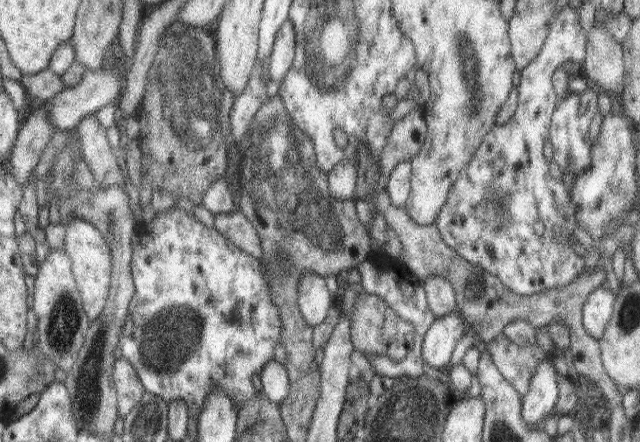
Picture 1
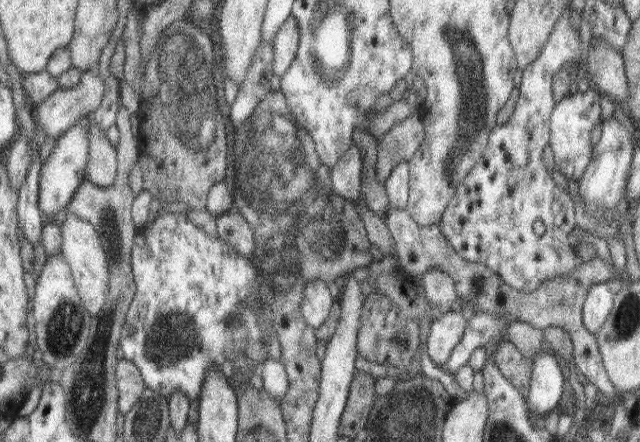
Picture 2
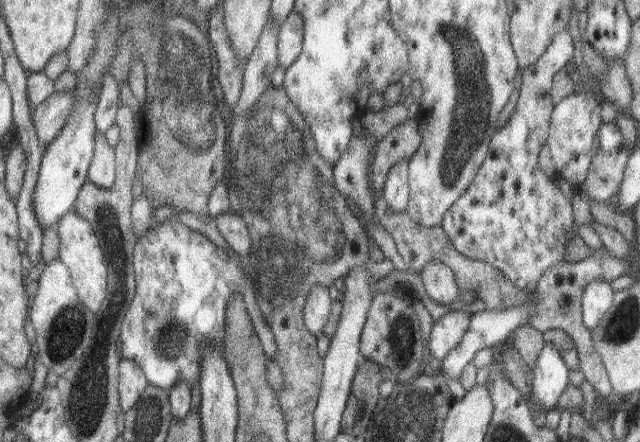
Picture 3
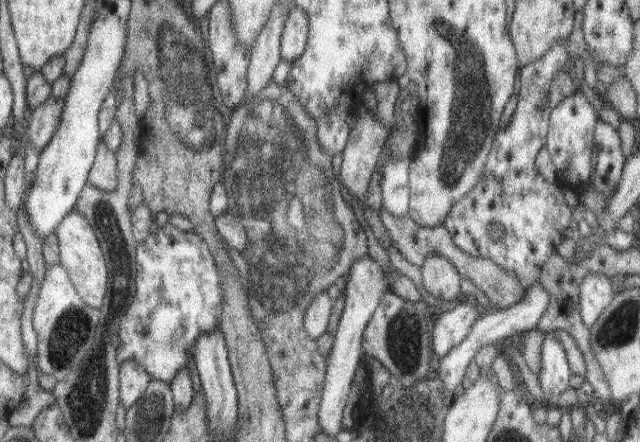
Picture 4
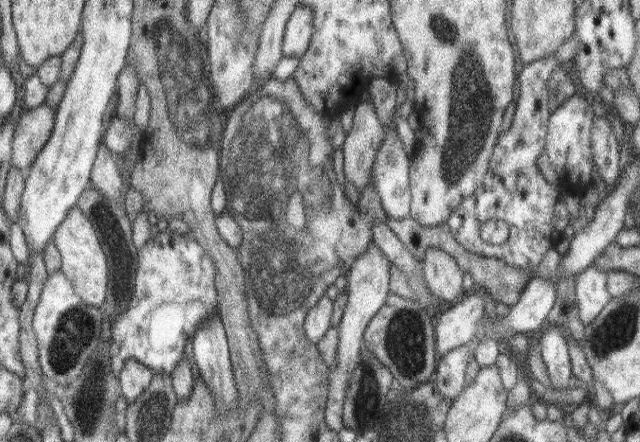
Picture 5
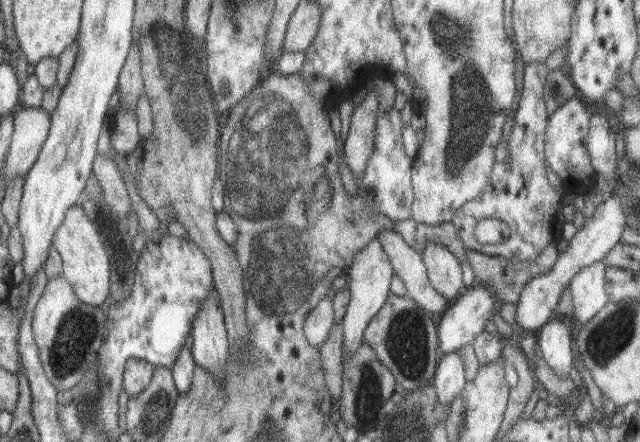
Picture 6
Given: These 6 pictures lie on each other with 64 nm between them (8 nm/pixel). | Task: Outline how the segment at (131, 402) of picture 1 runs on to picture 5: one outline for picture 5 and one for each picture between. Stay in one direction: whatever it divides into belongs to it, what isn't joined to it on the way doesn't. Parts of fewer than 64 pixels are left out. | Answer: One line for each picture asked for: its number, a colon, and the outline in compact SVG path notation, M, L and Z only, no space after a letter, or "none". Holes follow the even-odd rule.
2: M131 360L117 362L115 370L117 370L119 410L121 414L129 414L129 410L139 402L141 394L147 390L147 384Z
3: M121 360L119 362L119 396L121 396L121 410L127 412L133 408L145 388L149 386L149 380L145 372L133 362L133 360Z
4: M127 360L119 368L119 380L121 380L121 390L119 390L121 404L123 404L123 408L129 408L143 396L143 392L151 384L153 376L149 372L145 372L145 368L139 366L135 360Z
5: M127 360L127 364L119 372L121 396L131 404L149 388L153 378L155 378L155 372L151 368L147 368L145 364L139 364L137 360Z

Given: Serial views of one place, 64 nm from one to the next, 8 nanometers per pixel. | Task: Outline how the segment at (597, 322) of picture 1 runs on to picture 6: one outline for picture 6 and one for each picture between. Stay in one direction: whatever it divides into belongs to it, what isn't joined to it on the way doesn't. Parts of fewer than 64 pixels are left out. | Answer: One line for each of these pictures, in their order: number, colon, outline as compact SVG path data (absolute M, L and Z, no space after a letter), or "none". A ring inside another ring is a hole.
2: M593 284L587 290L587 298L583 304L583 326L587 332L595 334L601 324L607 320L615 304L615 294L607 288L607 284Z
3: M591 280L583 290L581 308L583 308L583 324L587 330L593 330L605 316L605 312L609 312L609 308L613 306L615 294L609 284L611 282L605 280Z
4: M601 274L585 276L583 282L579 284L579 310L583 324L591 328L601 316L601 312L607 310L613 298L615 292L609 276L601 276Z
5: M597 266L585 268L575 278L575 304L579 312L579 320L583 324L591 324L599 312L613 298L607 292L607 272L601 272Z
6: M603 262L585 266L573 276L573 280L569 282L569 292L571 292L573 314L577 322L587 324L597 316L601 308L609 304L605 284L607 284L607 276Z

